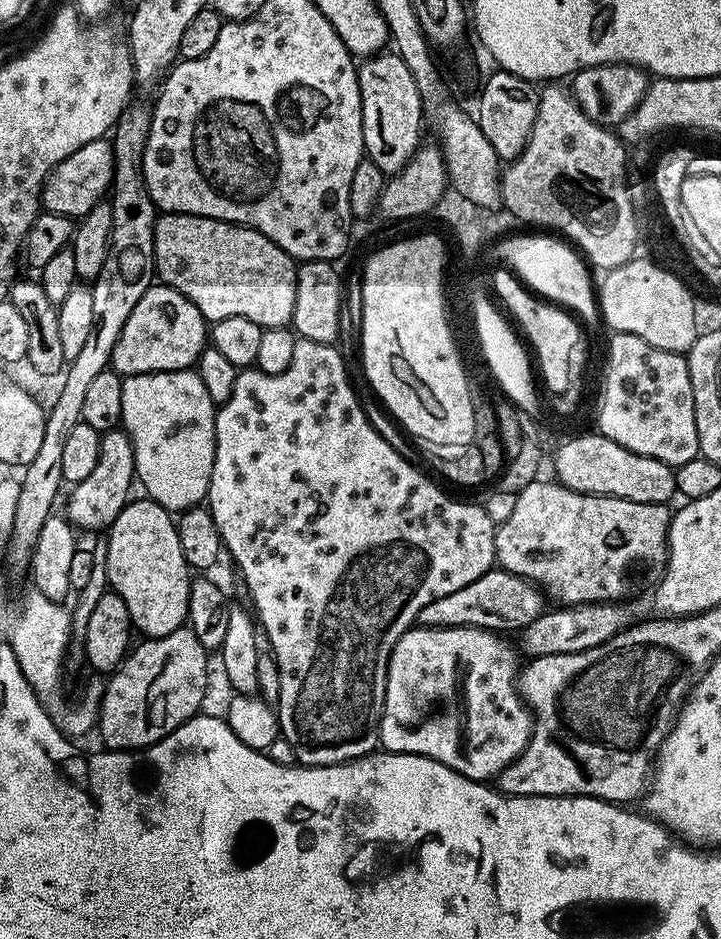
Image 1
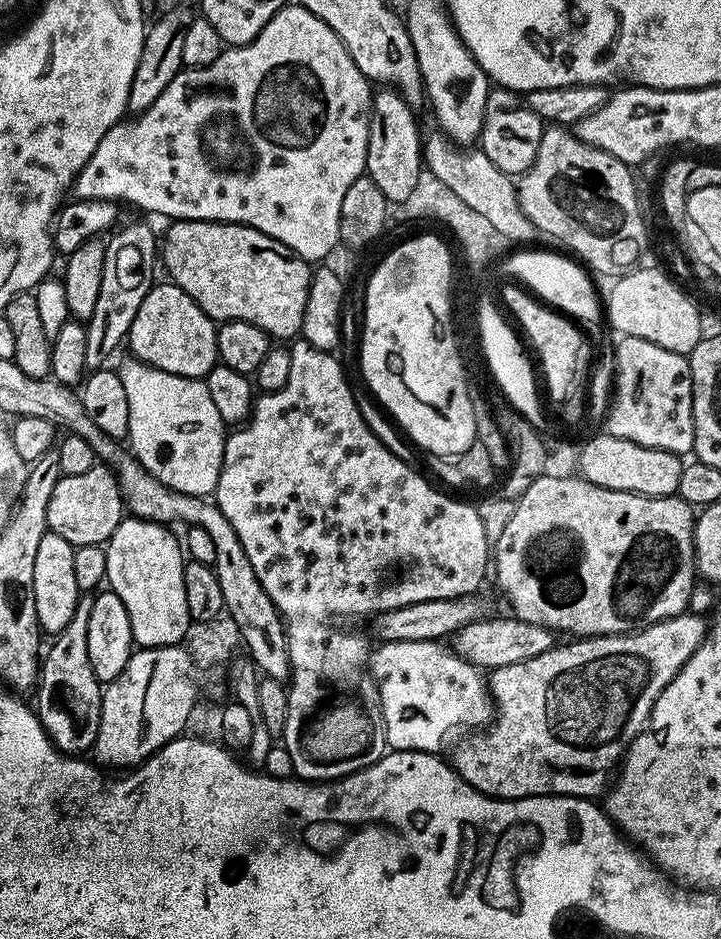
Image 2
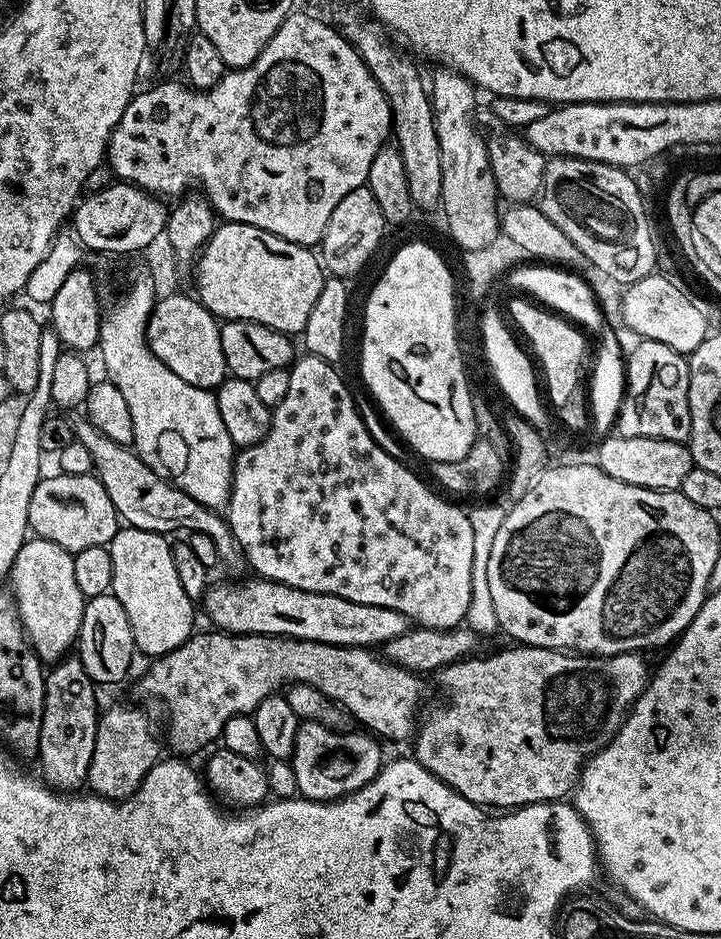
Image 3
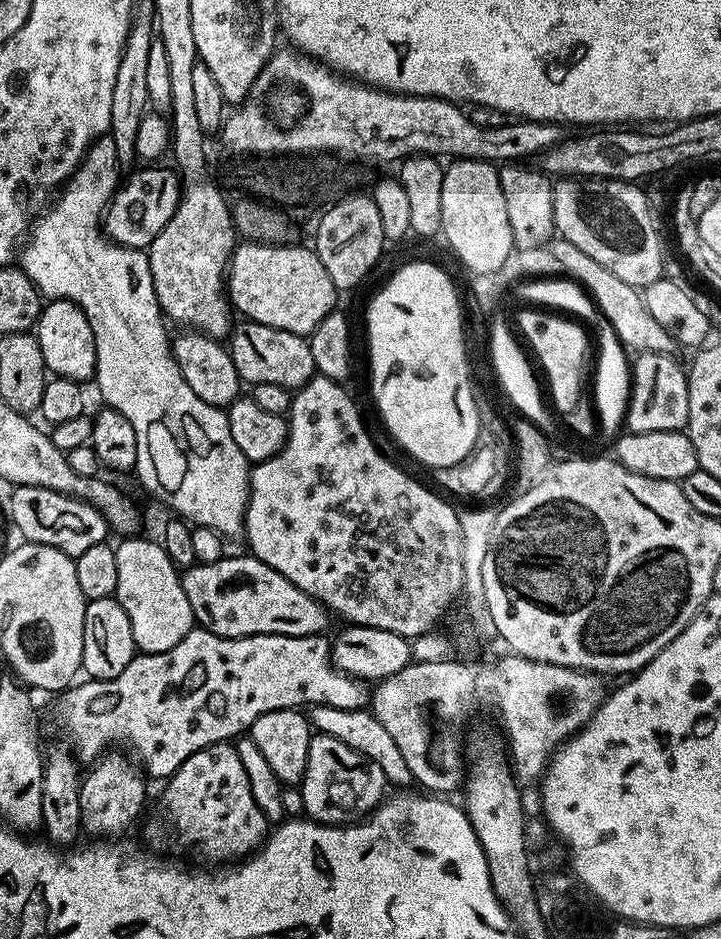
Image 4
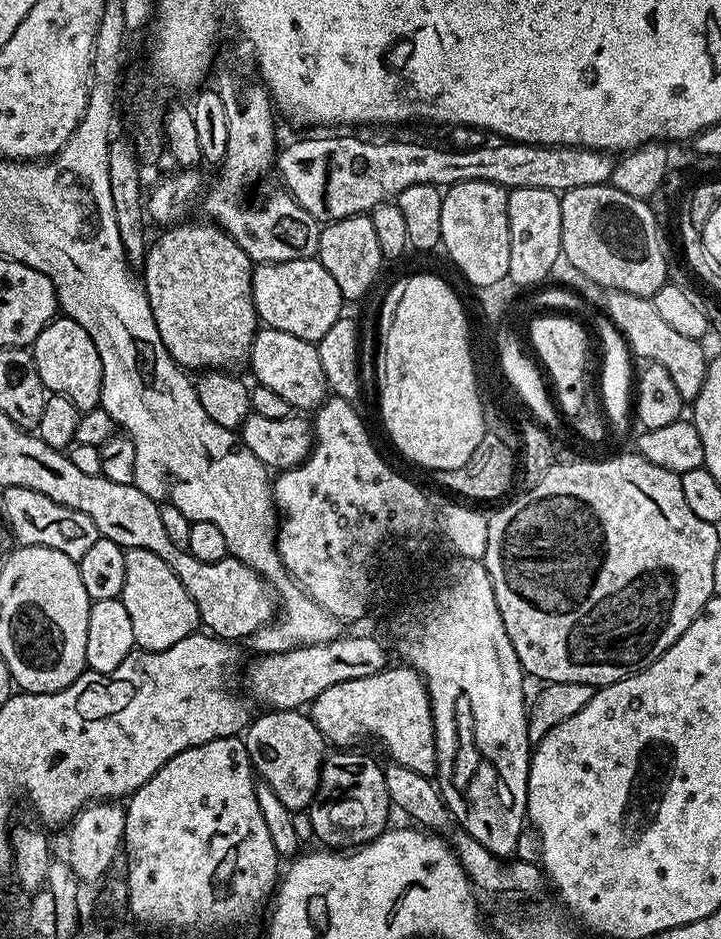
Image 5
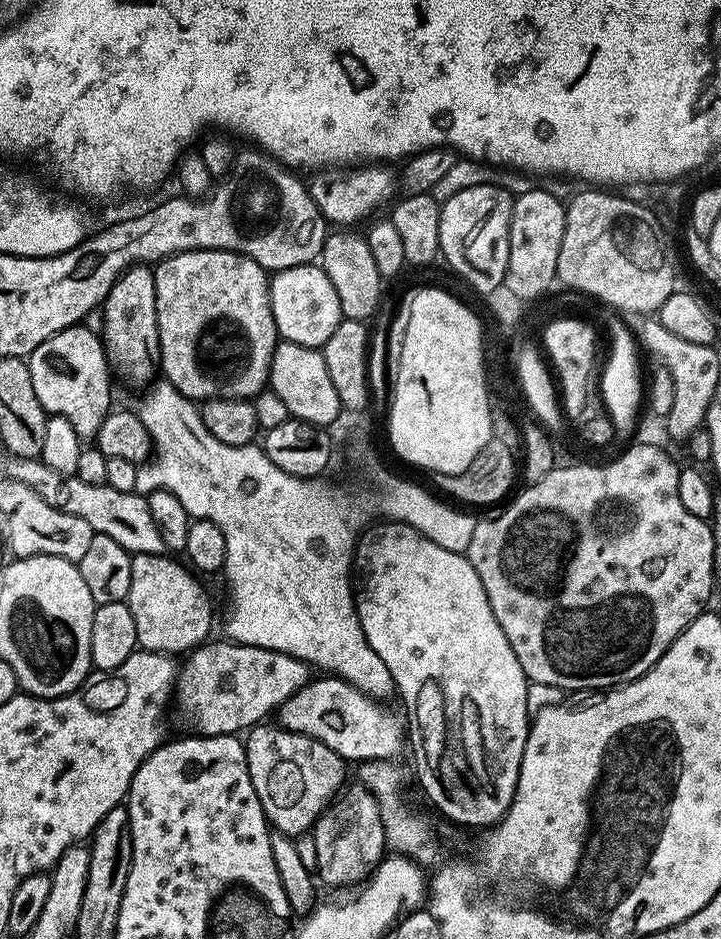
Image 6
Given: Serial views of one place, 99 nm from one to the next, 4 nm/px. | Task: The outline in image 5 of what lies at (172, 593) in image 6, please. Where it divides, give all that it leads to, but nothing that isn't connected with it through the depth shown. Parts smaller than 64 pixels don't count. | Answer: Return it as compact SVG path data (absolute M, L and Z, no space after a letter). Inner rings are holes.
M130 548L124 557L126 582L118 599L126 606L126 614L130 614L136 648L146 652L164 652L174 646L174 642L182 642L182 638L193 635L201 627L198 606L194 606L194 598L186 594L186 586L178 582L174 570L170 570L158 554L150 554L150 550Z

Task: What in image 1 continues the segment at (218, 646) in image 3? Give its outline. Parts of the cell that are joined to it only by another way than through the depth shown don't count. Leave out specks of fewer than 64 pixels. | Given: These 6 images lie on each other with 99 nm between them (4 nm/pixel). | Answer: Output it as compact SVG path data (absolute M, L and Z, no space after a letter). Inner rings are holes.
M413 626L394 646L388 659L380 744L385 752L409 752L442 762L471 780L492 782L526 750L534 717L518 687L522 660L503 635L486 628L426 628Z

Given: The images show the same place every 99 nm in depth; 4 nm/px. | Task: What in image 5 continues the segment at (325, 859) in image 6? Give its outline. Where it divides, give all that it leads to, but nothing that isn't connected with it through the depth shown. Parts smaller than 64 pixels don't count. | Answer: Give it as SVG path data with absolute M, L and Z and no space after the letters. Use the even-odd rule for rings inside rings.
M332 750L324 757L324 765L320 767L320 781L316 787L316 793L312 799L312 803L308 805L306 811L310 814L310 822L312 823L312 835L318 841L321 840L321 845L327 846L332 850L355 850L362 844L369 844L374 838L378 838L389 827L388 815L393 815L392 799L386 790L386 778L384 777L384 768L372 756L363 756L360 752L352 752L356 750Z

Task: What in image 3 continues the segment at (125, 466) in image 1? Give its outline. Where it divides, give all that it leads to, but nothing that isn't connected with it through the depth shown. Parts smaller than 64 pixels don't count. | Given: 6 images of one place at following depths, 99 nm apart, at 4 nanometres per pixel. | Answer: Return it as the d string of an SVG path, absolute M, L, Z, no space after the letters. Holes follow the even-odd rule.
M94 474L45 475L30 497L28 527L39 539L49 540L73 554L90 546L107 546L118 531L118 517L106 486Z

